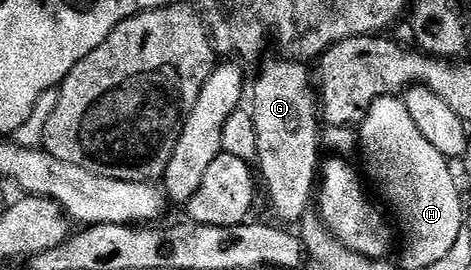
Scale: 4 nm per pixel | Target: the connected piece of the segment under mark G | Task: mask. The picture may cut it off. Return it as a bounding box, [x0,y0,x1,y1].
[251,56,323,224]

